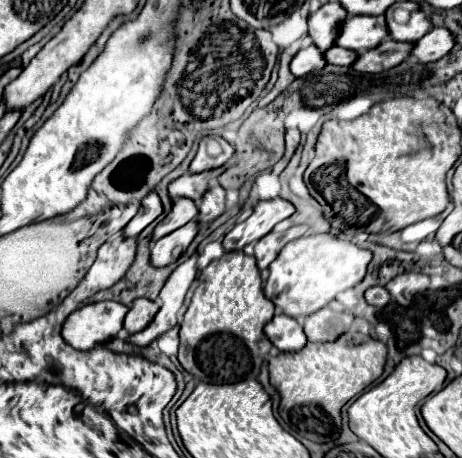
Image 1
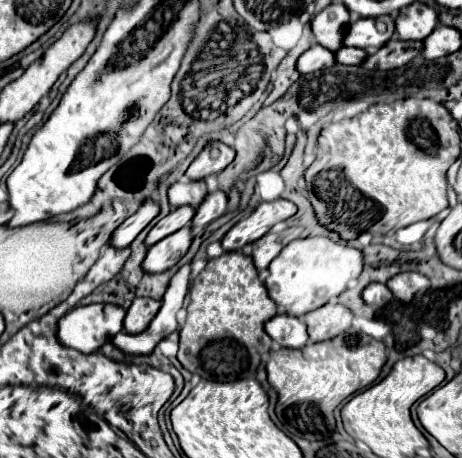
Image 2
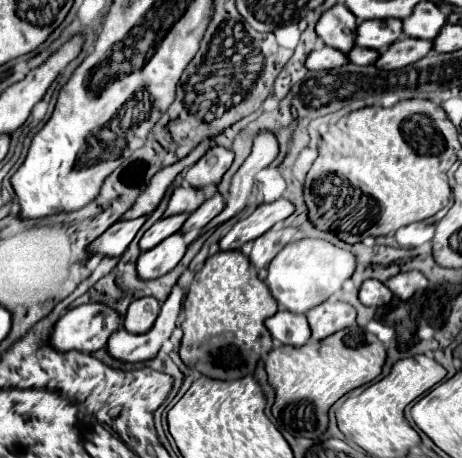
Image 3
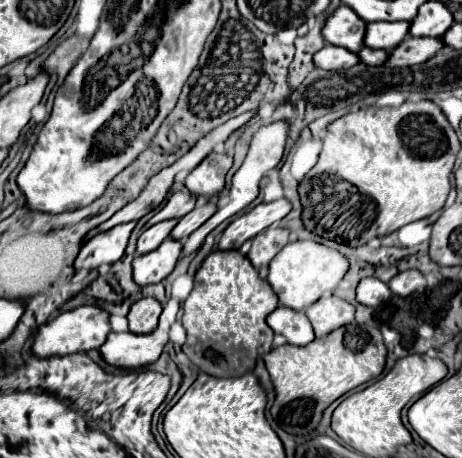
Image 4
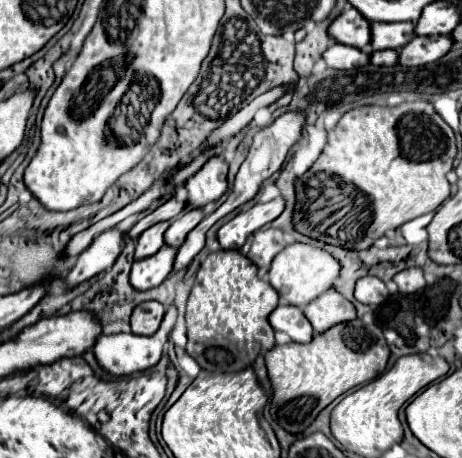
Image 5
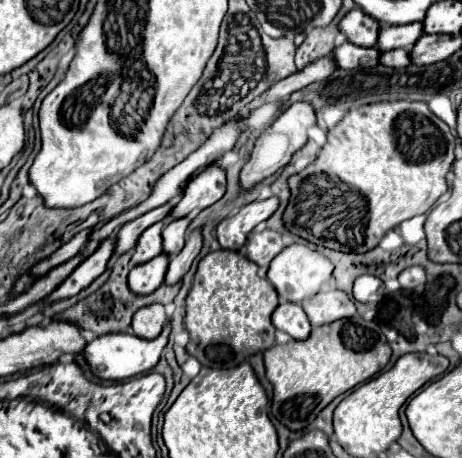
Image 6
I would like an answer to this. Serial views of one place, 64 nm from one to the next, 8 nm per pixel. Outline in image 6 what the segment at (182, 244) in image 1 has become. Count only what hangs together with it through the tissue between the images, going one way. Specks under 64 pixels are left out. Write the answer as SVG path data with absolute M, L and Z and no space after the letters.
M164 254L152 258L148 264L140 264L140 268L132 268L128 274L130 292L136 296L152 294L156 288L162 286L166 268L168 268L168 256Z

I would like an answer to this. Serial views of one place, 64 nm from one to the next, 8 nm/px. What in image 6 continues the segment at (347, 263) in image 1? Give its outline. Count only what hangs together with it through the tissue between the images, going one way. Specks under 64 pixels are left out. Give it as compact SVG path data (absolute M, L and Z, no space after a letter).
M292 244L288 248L284 248L272 262L268 268L268 280L272 282L272 286L278 290L282 300L288 302L302 302L306 298L312 298L316 292L320 292L320 288L328 282L328 278L332 276L332 264L326 256L322 256L316 250L310 250L308 246L302 244Z

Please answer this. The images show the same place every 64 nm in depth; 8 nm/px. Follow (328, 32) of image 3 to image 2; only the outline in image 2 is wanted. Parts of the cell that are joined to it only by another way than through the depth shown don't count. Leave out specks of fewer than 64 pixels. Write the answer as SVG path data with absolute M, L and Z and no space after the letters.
M332 2L312 20L312 32L316 42L332 52L338 52L344 46L348 26L350 26L350 12L340 2Z

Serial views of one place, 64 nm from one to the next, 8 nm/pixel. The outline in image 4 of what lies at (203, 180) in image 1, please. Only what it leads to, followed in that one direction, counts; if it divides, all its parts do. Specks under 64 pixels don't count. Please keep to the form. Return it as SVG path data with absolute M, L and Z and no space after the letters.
M174 192L174 194L170 196L170 200L160 208L160 212L158 212L156 216L152 216L152 218L144 224L142 230L150 228L150 226L154 226L156 222L162 222L162 220L170 220L170 218L176 218L176 220L178 220L180 216L188 214L188 212L194 208L194 202L196 202L196 198L194 198L192 194Z

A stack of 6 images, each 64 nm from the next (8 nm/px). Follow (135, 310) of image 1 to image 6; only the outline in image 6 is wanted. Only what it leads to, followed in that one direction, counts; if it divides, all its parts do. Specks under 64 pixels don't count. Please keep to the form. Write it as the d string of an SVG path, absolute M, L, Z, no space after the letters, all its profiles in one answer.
M152 304L148 308L140 308L134 318L132 318L132 328L134 328L134 334L138 338L144 338L144 340L154 340L156 336L160 336L162 328L166 326L168 322L168 316L166 316L166 310L164 306L160 304Z

